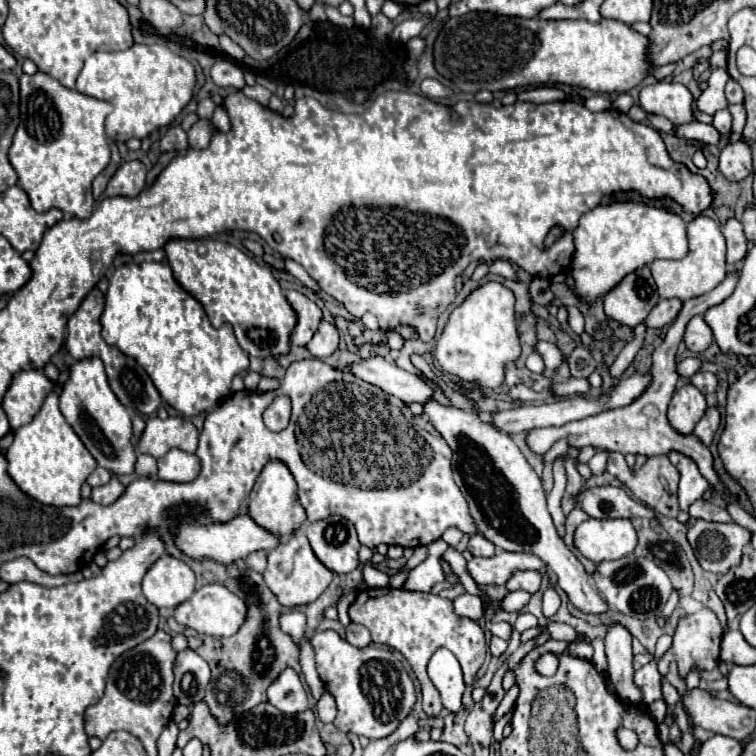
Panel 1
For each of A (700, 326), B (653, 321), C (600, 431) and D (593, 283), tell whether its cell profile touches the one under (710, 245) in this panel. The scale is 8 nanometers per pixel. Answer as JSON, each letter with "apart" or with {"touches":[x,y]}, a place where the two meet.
{"A":"apart","B":{"touches":[673,297]},"C":{"touches":[710,290]},"D":{"touches":[680,258]}}

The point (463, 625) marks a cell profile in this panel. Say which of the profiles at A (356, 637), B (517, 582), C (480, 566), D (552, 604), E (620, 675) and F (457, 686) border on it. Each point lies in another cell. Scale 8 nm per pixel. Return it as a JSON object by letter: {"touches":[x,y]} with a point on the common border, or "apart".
{"A":{"touches":[366,629]},"B":"apart","C":"apart","D":"apart","E":"apart","F":{"touches":[430,676]}}

